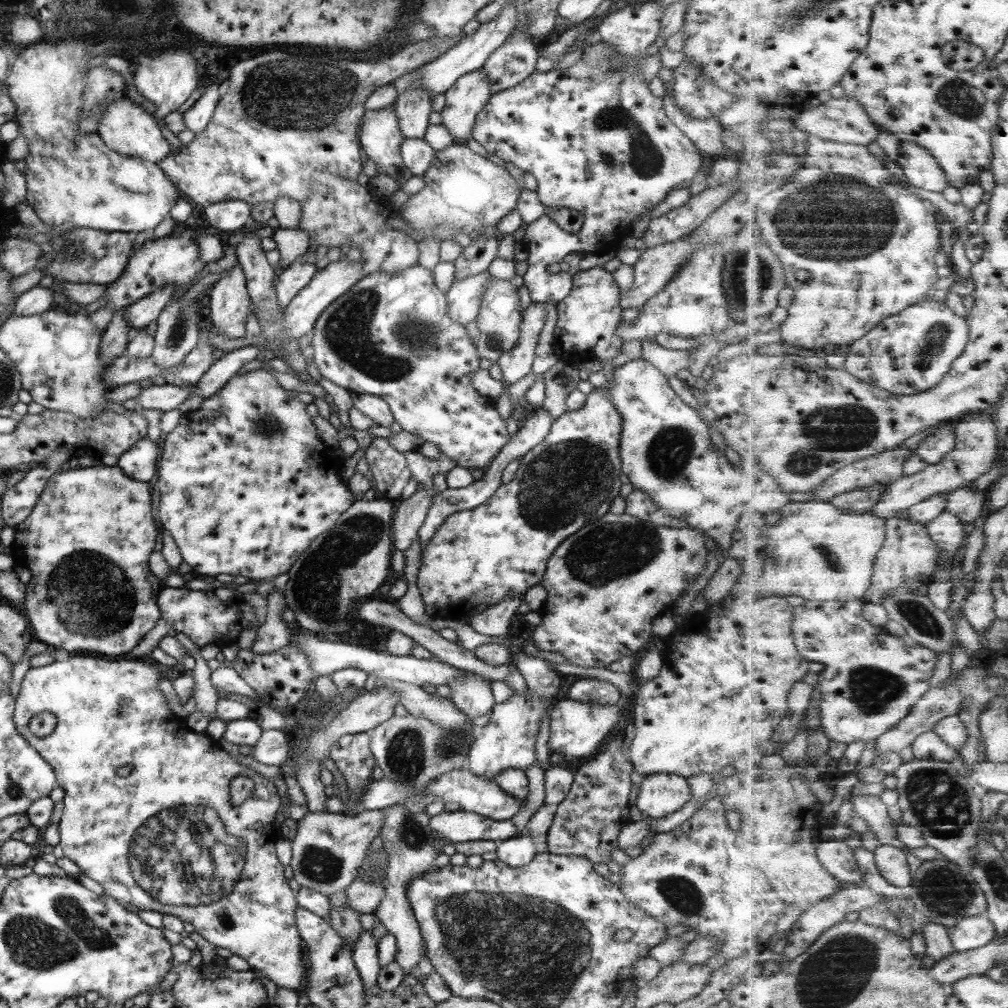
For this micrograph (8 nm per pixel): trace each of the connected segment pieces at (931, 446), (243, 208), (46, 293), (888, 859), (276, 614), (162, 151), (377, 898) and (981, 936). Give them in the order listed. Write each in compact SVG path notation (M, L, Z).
M941 424L933 435L927 435L919 442L915 453L925 463L937 465L956 449L956 443L956 433L952 425Z
M227 200L209 203L203 209L205 220L221 232L232 232L245 226L249 216L249 205L238 200Z
M46 282L40 283L16 296L12 314L15 316L29 316L45 312L57 304L54 295L56 295L56 291L48 288Z
M879 845L874 855L878 869L891 884L906 889L911 887L913 873L907 865L905 852L896 846Z
M274 589L266 598L265 620L256 628L256 637L251 645L251 652L270 653L290 643L295 631L289 629L287 623L281 619L284 609L283 594Z
M127 98L119 99L105 110L96 132L107 148L118 152L126 157L136 158L137 160L161 162L165 155L169 154L169 143L161 135L161 130L155 122L153 114L148 114L135 102Z
M353 879L344 888L346 905L360 914L373 913L384 897L384 885L381 881L364 881Z
M987 916L963 917L950 936L956 951L975 950L989 945L997 936L995 924Z

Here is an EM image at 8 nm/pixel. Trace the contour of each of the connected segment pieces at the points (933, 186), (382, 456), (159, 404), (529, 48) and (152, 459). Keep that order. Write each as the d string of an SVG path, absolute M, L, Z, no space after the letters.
M909 141L899 145L896 163L903 168L909 184L940 193L948 189L948 174L929 150Z
M372 438L363 452L368 473L371 473L375 494L380 498L397 500L411 477L403 454L396 452L385 438Z
M165 383L164 385L151 385L142 388L136 401L143 409L155 409L165 412L173 410L183 400L187 400L192 395L195 385L173 386Z
M509 36L482 67L486 70L490 94L515 86L535 71L540 43L529 36Z
M147 435L131 449L123 452L117 460L121 473L136 482L148 483L157 471L157 446Z

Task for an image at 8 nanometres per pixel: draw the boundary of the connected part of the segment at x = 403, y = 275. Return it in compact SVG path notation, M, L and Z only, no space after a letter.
M414 264L405 270L397 272L377 272L359 278L353 286L346 290L339 298L336 298L329 306L323 309L323 312L317 317L312 332L309 334L309 356L312 357L315 366L319 370L319 374L325 380L333 382L335 386L341 386L347 391L359 394L370 394L378 396L387 403L388 409L391 411L393 420L399 424L403 432L411 432L415 437L419 436L424 442L435 444L440 455L444 455L447 459L455 461L455 465L465 469L477 469L478 471L485 466L490 465L495 455L503 449L508 443L507 430L505 429L505 421L499 417L495 411L495 401L489 397L479 396L479 393L471 384L471 373L479 368L478 356L474 343L465 333L464 326L459 322L453 322L449 315L445 312L446 297L435 286L432 279L432 273L421 268L418 264Z

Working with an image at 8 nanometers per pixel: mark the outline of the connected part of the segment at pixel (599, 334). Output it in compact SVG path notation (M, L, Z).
M593 267L572 274L572 287L566 297L556 302L556 323L551 346L558 359L579 362L601 359L619 361L622 342L614 336L620 321L620 290L612 273L602 267Z

